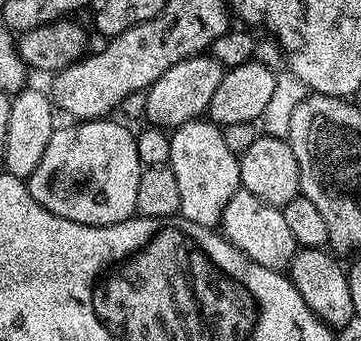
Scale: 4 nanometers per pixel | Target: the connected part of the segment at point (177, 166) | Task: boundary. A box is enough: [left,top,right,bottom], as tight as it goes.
[169,120,241,227]

